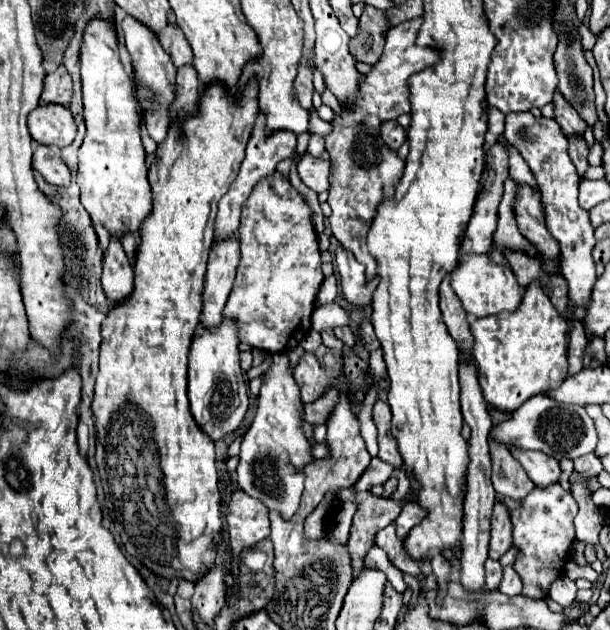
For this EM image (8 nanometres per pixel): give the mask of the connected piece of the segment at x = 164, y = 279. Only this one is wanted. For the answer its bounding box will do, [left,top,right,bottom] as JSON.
[92,79,258,583]

